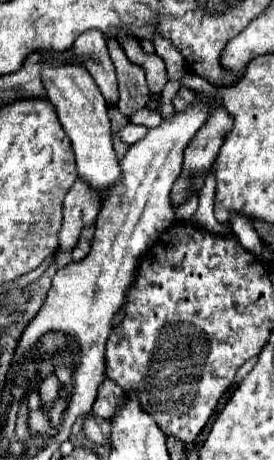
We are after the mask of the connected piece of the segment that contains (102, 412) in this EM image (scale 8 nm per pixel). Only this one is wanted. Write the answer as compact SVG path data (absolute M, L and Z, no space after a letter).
M106 379L98 391L98 403L94 403L94 415L110 421L110 417L116 413L116 407L122 403L124 391L114 381Z

